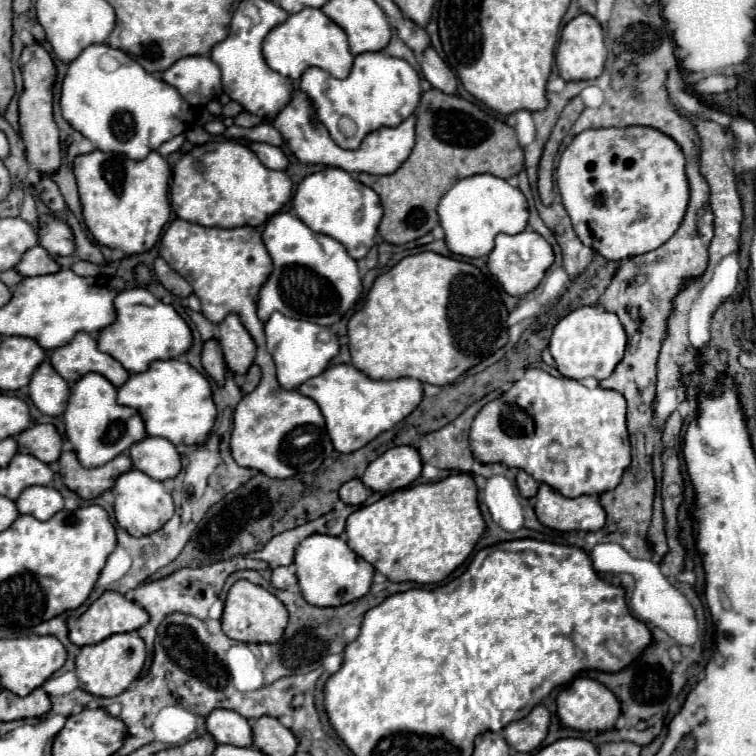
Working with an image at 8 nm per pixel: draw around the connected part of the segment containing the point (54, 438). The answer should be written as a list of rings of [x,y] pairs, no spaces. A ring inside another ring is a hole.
[[[34,424],[18,434],[16,442],[24,454],[32,454],[46,464],[56,462],[62,452],[62,436],[54,424]]]

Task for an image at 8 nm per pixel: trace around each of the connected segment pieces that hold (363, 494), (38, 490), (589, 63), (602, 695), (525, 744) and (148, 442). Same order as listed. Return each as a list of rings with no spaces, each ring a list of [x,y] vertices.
[[[350,480],[346,482],[342,488],[340,488],[340,500],[344,504],[350,504],[350,506],[360,506],[366,502],[370,490],[360,482],[360,480]]]
[[[30,486],[16,500],[20,514],[30,514],[38,520],[48,520],[64,508],[64,498],[56,488]]]
[[[580,14],[574,20],[570,20],[564,30],[562,30],[562,38],[556,50],[556,64],[558,64],[558,72],[566,82],[572,80],[592,80],[598,78],[604,70],[604,62],[606,62],[606,46],[604,46],[604,32],[602,26],[598,24],[598,20],[590,14]]]
[[[584,676],[572,680],[570,686],[564,688],[558,694],[556,704],[558,704],[558,718],[562,720],[562,724],[568,726],[568,728],[580,730],[580,732],[588,732],[588,730],[604,732],[604,730],[610,730],[610,728],[614,728],[614,724],[616,724],[616,720],[620,716],[618,698],[604,684],[600,684],[598,680],[584,678]]]
[[[538,704],[526,718],[506,724],[502,736],[516,752],[534,752],[546,738],[548,724],[550,724],[550,712],[546,710],[546,706]]]
[[[144,438],[130,448],[130,458],[136,470],[142,470],[154,480],[176,478],[182,470],[180,454],[166,438]]]

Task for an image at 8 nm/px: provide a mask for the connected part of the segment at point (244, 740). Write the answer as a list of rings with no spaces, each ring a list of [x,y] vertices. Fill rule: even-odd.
[[[212,710],[206,716],[206,728],[218,744],[252,746],[252,726],[238,712]]]

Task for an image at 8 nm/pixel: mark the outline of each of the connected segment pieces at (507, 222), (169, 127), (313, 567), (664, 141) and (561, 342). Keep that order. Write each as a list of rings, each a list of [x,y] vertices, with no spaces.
[[[474,174],[456,182],[438,204],[440,226],[444,228],[450,252],[466,258],[480,258],[492,252],[496,234],[520,234],[528,224],[528,204],[524,194],[506,180],[492,174]]]
[[[92,44],[70,62],[62,82],[60,108],[64,120],[88,138],[94,150],[126,154],[142,160],[160,144],[184,134],[196,122],[196,108],[190,106],[174,86],[142,70],[134,58],[106,44]]]
[[[312,534],[304,538],[296,548],[294,564],[302,596],[312,606],[342,606],[354,602],[370,590],[374,576],[374,568],[354,554],[344,538],[328,534]]]
[[[642,126],[598,128],[574,136],[572,144],[560,156],[556,182],[574,232],[582,244],[594,248],[606,260],[624,260],[662,246],[678,230],[690,196],[680,146],[660,130]]]
[[[582,306],[556,324],[548,348],[562,376],[572,380],[584,380],[590,376],[604,380],[624,356],[626,332],[616,314],[604,310],[602,306]]]

